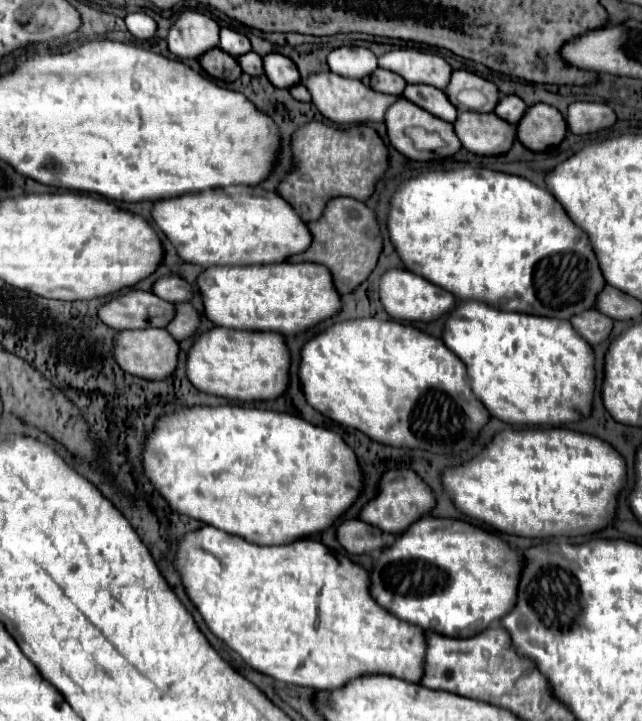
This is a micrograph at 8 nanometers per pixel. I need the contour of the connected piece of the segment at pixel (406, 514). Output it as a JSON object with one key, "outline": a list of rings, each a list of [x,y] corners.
{"outline":[[[408,468],[390,470],[384,474],[378,498],[374,498],[364,506],[360,520],[378,526],[382,532],[400,534],[404,532],[404,528],[410,528],[416,520],[420,520],[424,514],[430,514],[434,506],[436,506],[436,496],[432,488],[414,470],[408,470]]]}

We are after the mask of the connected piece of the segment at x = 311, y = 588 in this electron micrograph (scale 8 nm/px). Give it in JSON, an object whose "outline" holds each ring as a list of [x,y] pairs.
{"outline":[[[206,526],[178,540],[176,570],[210,630],[262,674],[316,690],[336,690],[368,674],[396,676],[412,684],[422,682],[424,630],[382,610],[372,600],[368,572],[344,554],[338,560],[322,542],[304,538],[286,546],[258,546]]]}

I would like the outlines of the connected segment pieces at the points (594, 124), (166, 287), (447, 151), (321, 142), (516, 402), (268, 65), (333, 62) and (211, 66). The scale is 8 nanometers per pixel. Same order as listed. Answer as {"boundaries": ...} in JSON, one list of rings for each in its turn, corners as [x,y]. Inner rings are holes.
{"boundaries":[[[[576,102],[568,108],[566,122],[572,134],[590,134],[616,124],[616,114],[608,104]]],[[[168,276],[168,278],[160,278],[154,284],[154,294],[172,304],[180,304],[180,302],[192,300],[194,288],[192,288],[192,284],[188,284],[186,280],[178,278],[178,276]]],[[[410,100],[394,102],[392,108],[388,108],[384,122],[388,128],[390,144],[410,160],[428,162],[428,160],[436,160],[436,158],[446,158],[446,156],[454,156],[462,148],[450,122],[444,122],[444,120],[432,116],[430,112],[424,112],[424,108],[412,104]],[[408,126],[420,126],[426,132],[438,132],[442,136],[442,140],[446,142],[446,148],[436,150],[436,152],[416,150],[410,136],[406,134]]],[[[310,122],[296,130],[292,138],[292,152],[298,158],[298,172],[284,178],[278,184],[278,192],[296,208],[304,222],[318,220],[328,200],[338,196],[350,196],[366,202],[374,194],[374,184],[388,168],[388,148],[376,130],[366,124],[340,130],[322,122]],[[300,172],[306,190],[300,190]]],[[[458,302],[448,314],[444,344],[466,364],[466,374],[476,396],[494,418],[520,426],[558,426],[588,418],[594,400],[594,350],[578,336],[568,320],[502,312],[482,302]]],[[[282,54],[264,56],[264,68],[266,68],[268,80],[276,88],[292,88],[292,84],[300,82],[300,72],[296,64],[292,64],[292,60]]],[[[342,46],[328,54],[328,66],[344,78],[362,80],[378,68],[378,56],[362,46]]],[[[214,48],[214,50],[206,52],[206,54],[200,58],[200,64],[202,64],[202,68],[204,68],[210,76],[214,76],[214,78],[218,78],[218,80],[224,80],[224,82],[234,82],[234,80],[238,80],[240,74],[242,74],[242,68],[240,68],[238,60],[232,58],[232,56],[228,56],[228,54],[226,54],[224,50],[220,50],[220,48]]]]}

